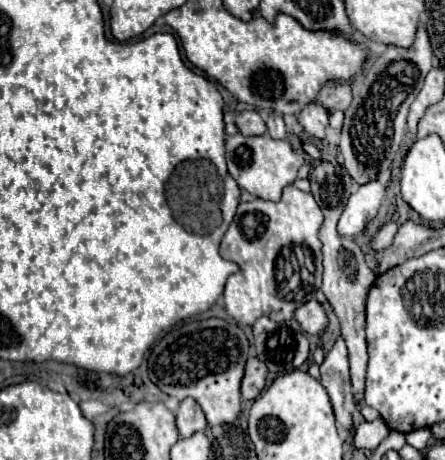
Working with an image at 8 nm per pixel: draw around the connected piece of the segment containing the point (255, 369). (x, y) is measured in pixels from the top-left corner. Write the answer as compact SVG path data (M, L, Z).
M248 358L246 374L242 380L242 398L244 400L258 398L258 394L266 386L266 376L268 376L268 368L264 366L264 362L260 362L258 358Z

